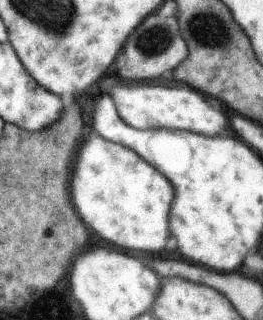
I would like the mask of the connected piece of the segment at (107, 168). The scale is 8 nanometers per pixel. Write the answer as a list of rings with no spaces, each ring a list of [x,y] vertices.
[[[95,132],[88,133],[80,143],[72,169],[72,207],[100,239],[135,255],[160,253],[166,239],[171,241],[168,211],[174,197],[172,189],[174,185],[162,173],[127,146],[108,141]]]

